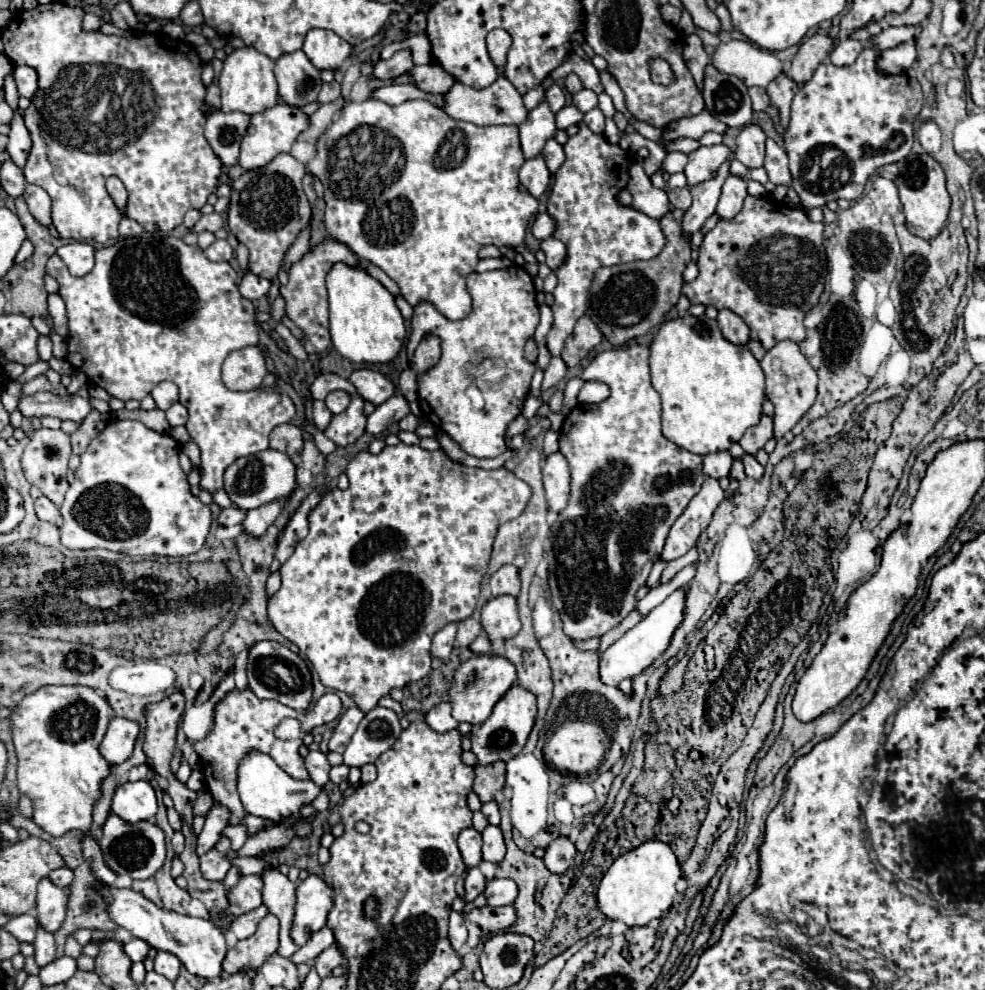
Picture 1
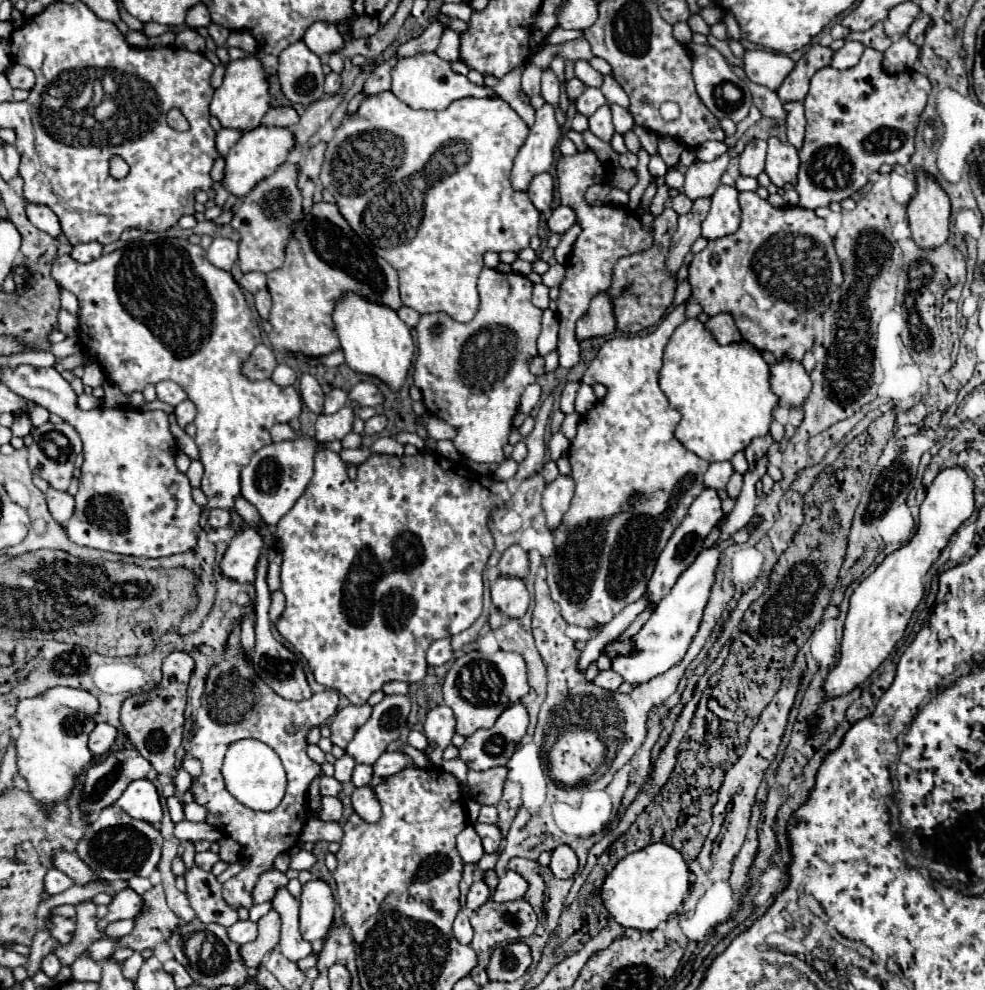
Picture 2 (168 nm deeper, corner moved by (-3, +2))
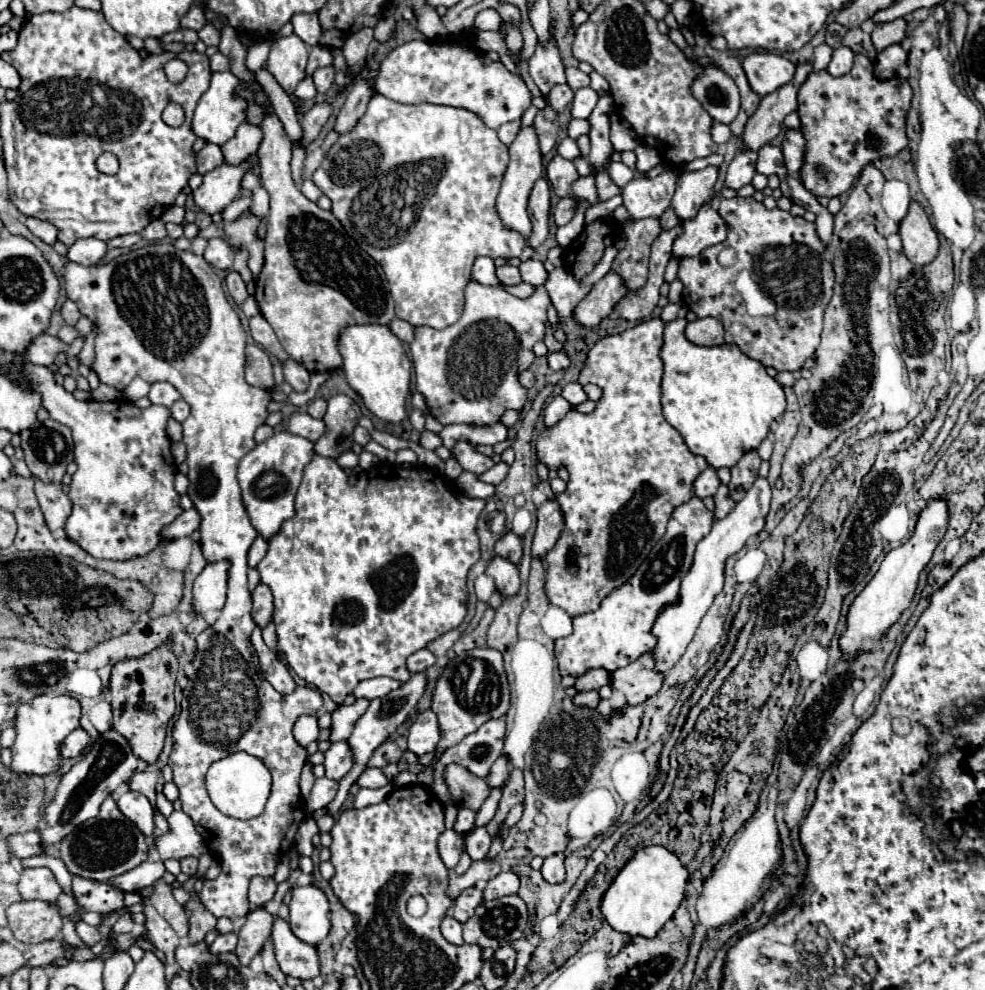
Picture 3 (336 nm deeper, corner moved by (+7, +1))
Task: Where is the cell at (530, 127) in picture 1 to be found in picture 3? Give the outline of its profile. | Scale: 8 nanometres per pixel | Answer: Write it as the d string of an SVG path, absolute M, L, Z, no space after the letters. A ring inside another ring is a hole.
M527 125L519 131L517 139L509 145L509 165L501 183L501 191L497 197L497 211L503 223L507 227L519 231L523 237L531 233L531 221L527 215L527 195L533 187L533 183L543 175L543 159L541 159L541 149L539 149L539 137L533 125Z

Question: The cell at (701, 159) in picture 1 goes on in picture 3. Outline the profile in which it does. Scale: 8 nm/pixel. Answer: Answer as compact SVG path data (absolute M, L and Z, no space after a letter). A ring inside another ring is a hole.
M713 165L679 175L671 207L675 209L681 221L695 217L699 207L713 197L715 181L717 181L717 167Z

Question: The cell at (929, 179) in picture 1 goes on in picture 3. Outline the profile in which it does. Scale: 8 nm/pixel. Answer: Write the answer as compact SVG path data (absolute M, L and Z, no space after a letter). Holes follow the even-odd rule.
M913 201L907 215L899 223L899 235L903 239L903 251L913 263L931 263L939 249L937 233L929 221L925 209Z

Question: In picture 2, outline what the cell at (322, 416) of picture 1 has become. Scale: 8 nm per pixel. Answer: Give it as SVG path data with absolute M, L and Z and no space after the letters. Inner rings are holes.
M303 374L303 376L301 376L301 398L303 398L303 402L307 404L307 408L309 408L311 412L321 414L325 394L323 394L319 382L317 382L311 374Z

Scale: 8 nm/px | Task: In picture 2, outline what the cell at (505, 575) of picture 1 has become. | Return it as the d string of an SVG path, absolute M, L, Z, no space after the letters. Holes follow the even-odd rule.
M519 544L509 546L509 548L503 552L501 560L499 560L499 570L501 570L501 574L505 574L505 576L525 578L527 572L529 572L527 552L525 552Z

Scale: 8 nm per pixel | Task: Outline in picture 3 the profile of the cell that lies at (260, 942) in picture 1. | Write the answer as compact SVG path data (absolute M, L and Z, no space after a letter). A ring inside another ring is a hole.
M257 907L247 915L247 921L239 929L239 943L237 943L237 957L243 965L249 965L249 961L261 951L263 943L271 935L271 923L273 915L269 915L263 907Z

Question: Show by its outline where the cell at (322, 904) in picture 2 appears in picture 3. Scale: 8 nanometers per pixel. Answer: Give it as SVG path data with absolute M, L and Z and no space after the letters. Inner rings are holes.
M295 887L289 903L289 927L305 943L317 945L329 933L329 903L325 893L315 887Z

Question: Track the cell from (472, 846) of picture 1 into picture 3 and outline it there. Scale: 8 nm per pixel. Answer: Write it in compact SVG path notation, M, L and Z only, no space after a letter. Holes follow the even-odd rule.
M447 829L447 831L439 837L439 853L441 853L443 863L445 863L449 869L453 869L453 867L459 863L463 851L465 851L465 841L463 841L463 837L457 835L453 829Z

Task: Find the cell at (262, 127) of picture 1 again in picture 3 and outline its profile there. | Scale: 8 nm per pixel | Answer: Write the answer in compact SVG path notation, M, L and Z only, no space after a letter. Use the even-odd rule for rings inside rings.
M251 157L243 159L239 165L221 163L217 169L209 171L203 177L199 189L193 191L193 199L197 209L213 215L221 213L237 195L241 193L243 175L255 169L255 161Z

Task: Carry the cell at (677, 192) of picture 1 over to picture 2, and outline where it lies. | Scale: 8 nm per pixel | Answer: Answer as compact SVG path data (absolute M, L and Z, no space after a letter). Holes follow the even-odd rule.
M679 194L677 198L673 198L673 210L677 212L677 214L687 214L689 210L691 210L691 206L693 206L693 202L685 196L685 194Z

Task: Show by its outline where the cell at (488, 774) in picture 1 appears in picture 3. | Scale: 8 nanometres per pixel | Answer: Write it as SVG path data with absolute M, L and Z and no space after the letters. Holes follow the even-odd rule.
M451 765L445 771L445 781L449 785L451 797L457 807L469 807L473 811L479 811L483 801L489 797L489 783L485 777L477 777L465 767Z

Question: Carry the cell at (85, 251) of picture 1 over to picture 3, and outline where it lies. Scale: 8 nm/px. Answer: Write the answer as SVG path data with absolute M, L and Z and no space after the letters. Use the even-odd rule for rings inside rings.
M77 239L71 247L69 247L69 253L67 253L67 259L79 263L79 265L95 265L101 261L101 257L105 255L107 251L107 245L105 241L99 241L99 239Z

